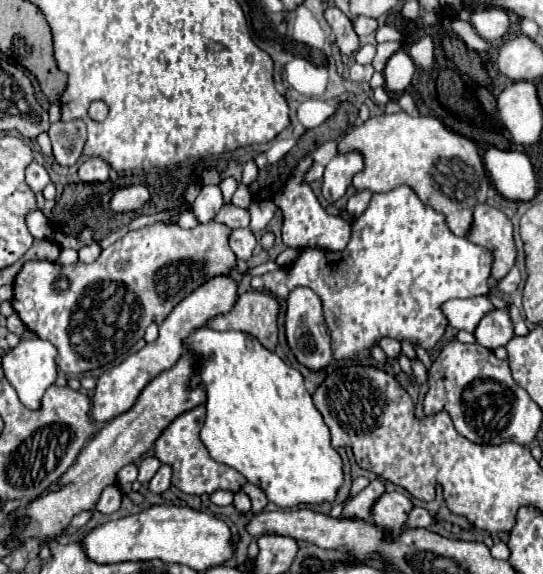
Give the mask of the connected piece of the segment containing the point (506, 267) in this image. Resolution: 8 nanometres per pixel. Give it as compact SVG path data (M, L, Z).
M476 205L474 223L468 239L492 251L492 277L500 281L516 263L516 245L512 239L512 221L496 207Z

